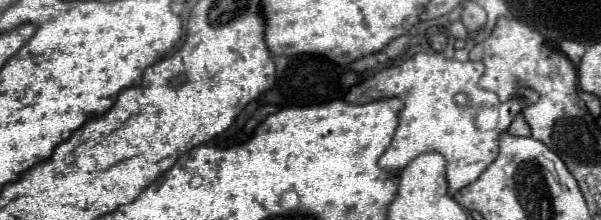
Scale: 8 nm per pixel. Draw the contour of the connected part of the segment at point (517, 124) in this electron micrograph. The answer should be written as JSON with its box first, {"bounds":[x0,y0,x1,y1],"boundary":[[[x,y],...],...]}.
{"bounds":[508,114,530,136],"boundary":[[[516,114],[516,118],[514,118],[514,122],[512,122],[512,126],[510,126],[508,132],[514,134],[514,136],[530,136],[530,126],[526,124],[526,120],[524,120],[522,114]]]}

